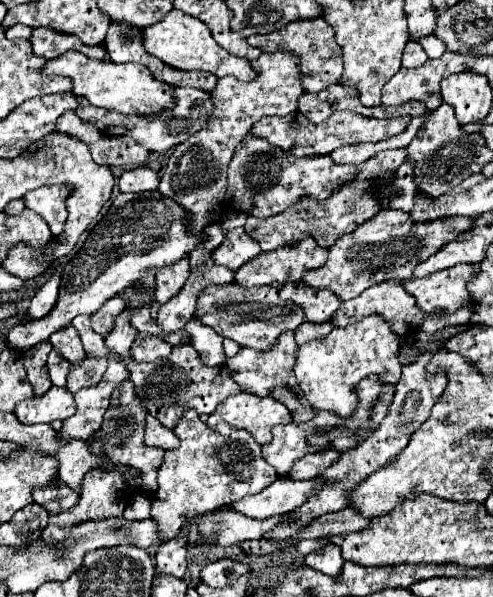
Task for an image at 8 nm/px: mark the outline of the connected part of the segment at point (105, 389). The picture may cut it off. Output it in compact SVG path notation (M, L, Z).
M108 358L108 370L100 384L92 388L80 388L74 394L76 400L76 414L64 420L62 428L58 430L60 440L90 440L98 428L102 428L102 416L106 408L110 406L110 394L112 390L126 380L130 374L124 364L120 364L116 358Z

